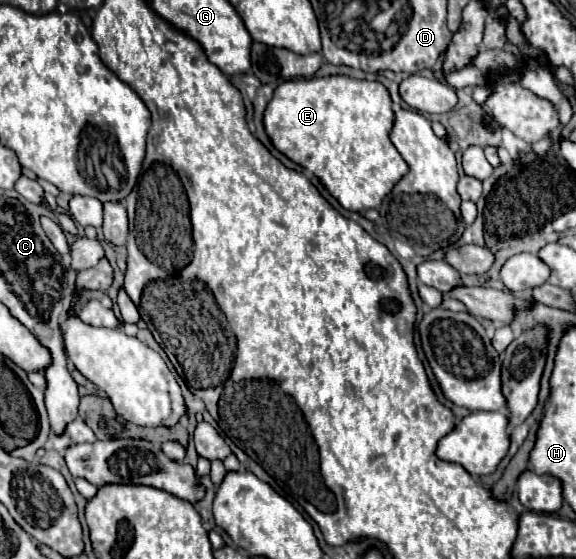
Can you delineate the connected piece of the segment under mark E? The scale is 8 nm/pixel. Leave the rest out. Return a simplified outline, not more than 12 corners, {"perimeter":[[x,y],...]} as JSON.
{"perimeter":[[347,75],[283,81],[273,147],[347,211],[377,209],[409,169],[391,97]]}

